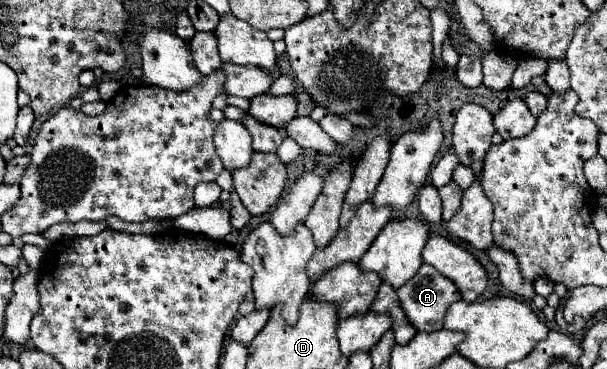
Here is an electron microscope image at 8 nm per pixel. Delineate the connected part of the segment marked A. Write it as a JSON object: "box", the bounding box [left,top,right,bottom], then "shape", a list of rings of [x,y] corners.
{"box":[397,264,461,332],"shape":[[[423,264],[417,274],[407,280],[399,290],[397,290],[397,296],[401,300],[401,308],[407,316],[407,320],[415,326],[415,330],[419,332],[435,332],[435,330],[441,330],[443,328],[443,316],[445,316],[445,310],[449,308],[449,304],[457,302],[461,296],[457,292],[457,286],[447,280],[443,274],[439,274],[435,268]]]}

